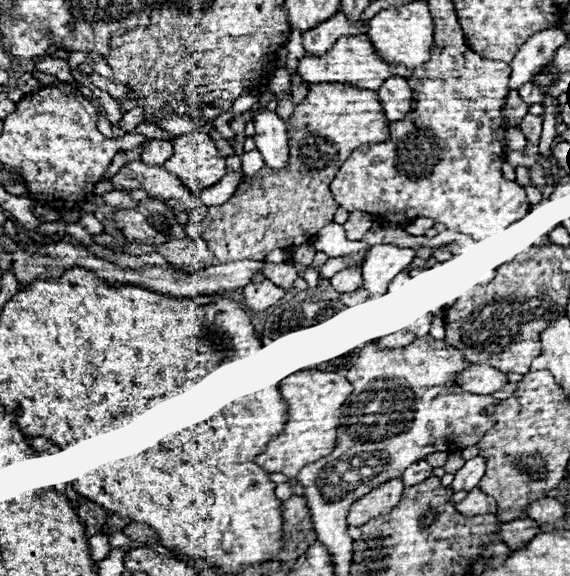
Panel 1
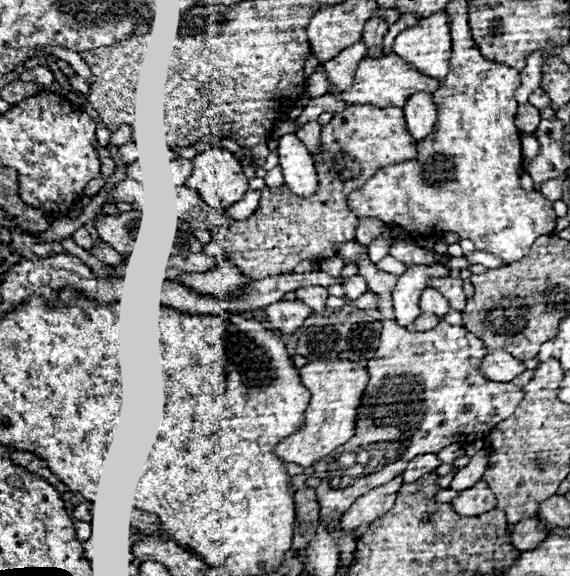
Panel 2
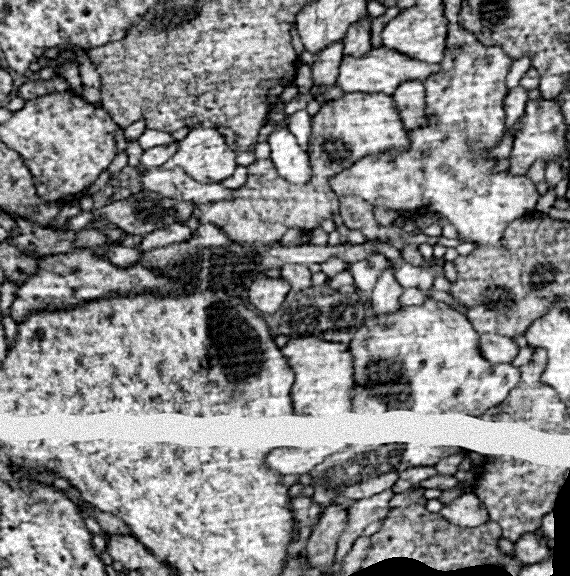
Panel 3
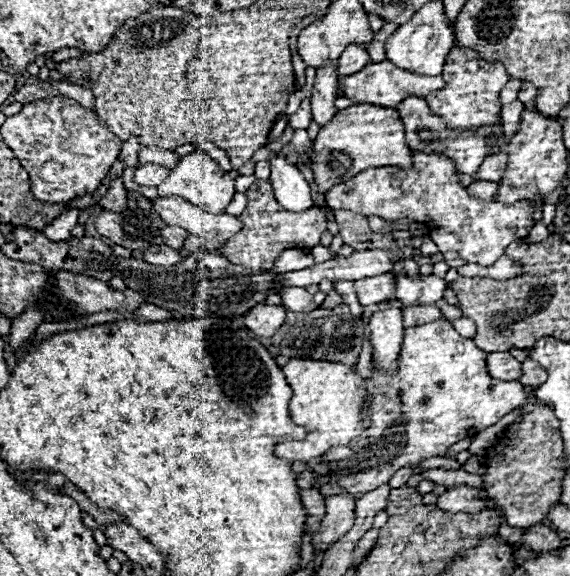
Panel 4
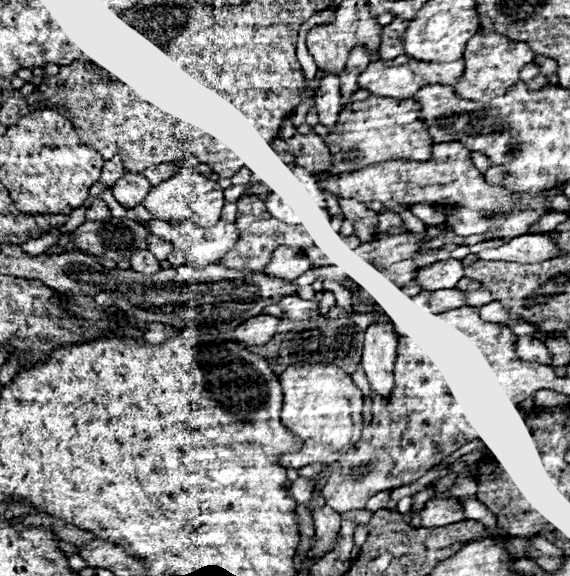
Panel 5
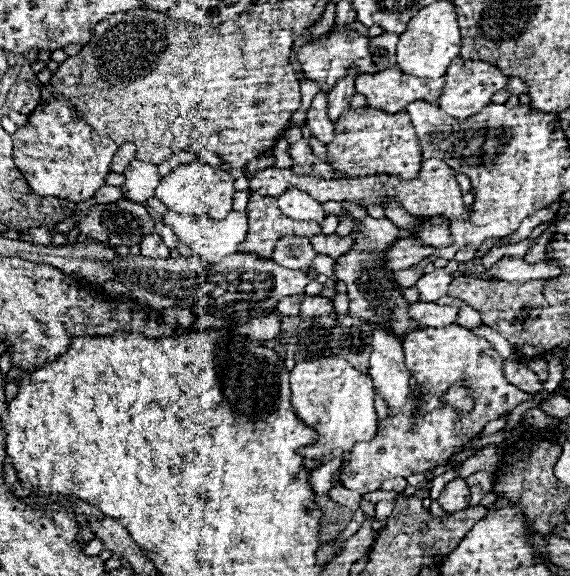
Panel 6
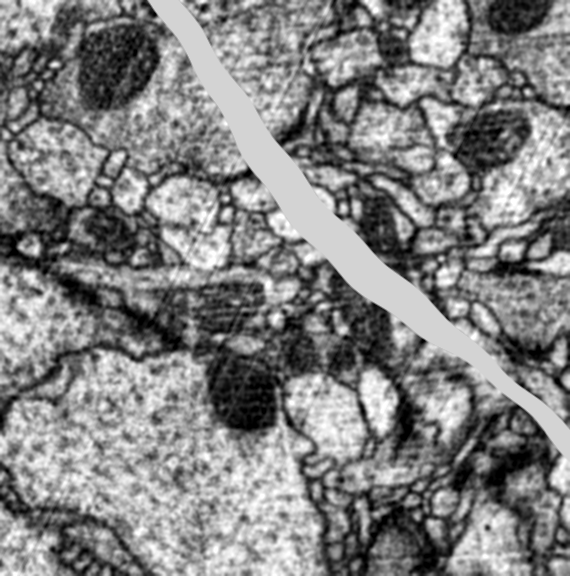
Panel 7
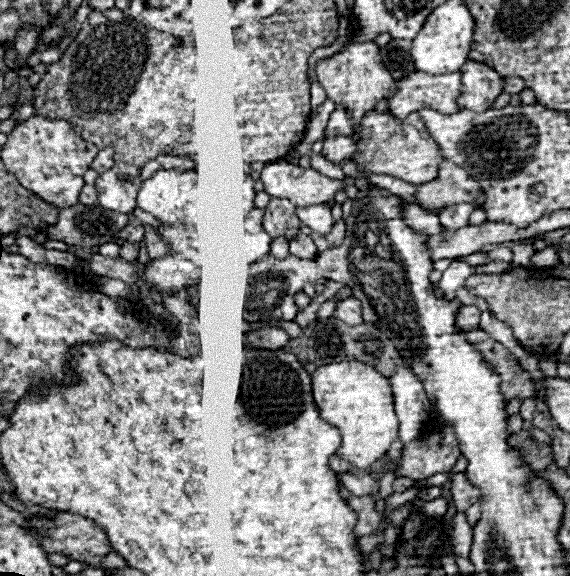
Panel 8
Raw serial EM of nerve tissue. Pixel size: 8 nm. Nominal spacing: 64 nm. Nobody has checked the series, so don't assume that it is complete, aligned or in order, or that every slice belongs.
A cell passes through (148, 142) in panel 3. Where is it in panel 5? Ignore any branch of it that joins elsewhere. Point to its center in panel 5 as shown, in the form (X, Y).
(156, 175)

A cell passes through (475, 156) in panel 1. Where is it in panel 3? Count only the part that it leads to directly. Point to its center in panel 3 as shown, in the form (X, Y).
(443, 172)

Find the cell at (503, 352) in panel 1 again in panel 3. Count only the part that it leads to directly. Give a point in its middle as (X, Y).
(505, 287)

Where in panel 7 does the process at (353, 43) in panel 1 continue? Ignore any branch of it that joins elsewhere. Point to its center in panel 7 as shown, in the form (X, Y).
(408, 84)

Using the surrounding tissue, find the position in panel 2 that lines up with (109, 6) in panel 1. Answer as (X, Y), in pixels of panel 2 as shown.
(99, 18)

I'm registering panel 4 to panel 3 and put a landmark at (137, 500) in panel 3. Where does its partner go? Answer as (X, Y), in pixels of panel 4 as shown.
(138, 489)

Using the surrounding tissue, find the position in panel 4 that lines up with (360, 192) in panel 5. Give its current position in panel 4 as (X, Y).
(351, 200)

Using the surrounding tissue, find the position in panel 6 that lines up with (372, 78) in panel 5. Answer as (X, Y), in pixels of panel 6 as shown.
(364, 86)

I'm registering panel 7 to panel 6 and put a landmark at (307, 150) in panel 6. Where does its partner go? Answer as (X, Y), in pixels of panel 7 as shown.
(319, 140)

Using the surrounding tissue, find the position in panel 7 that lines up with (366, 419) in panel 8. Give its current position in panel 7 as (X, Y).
(339, 430)

